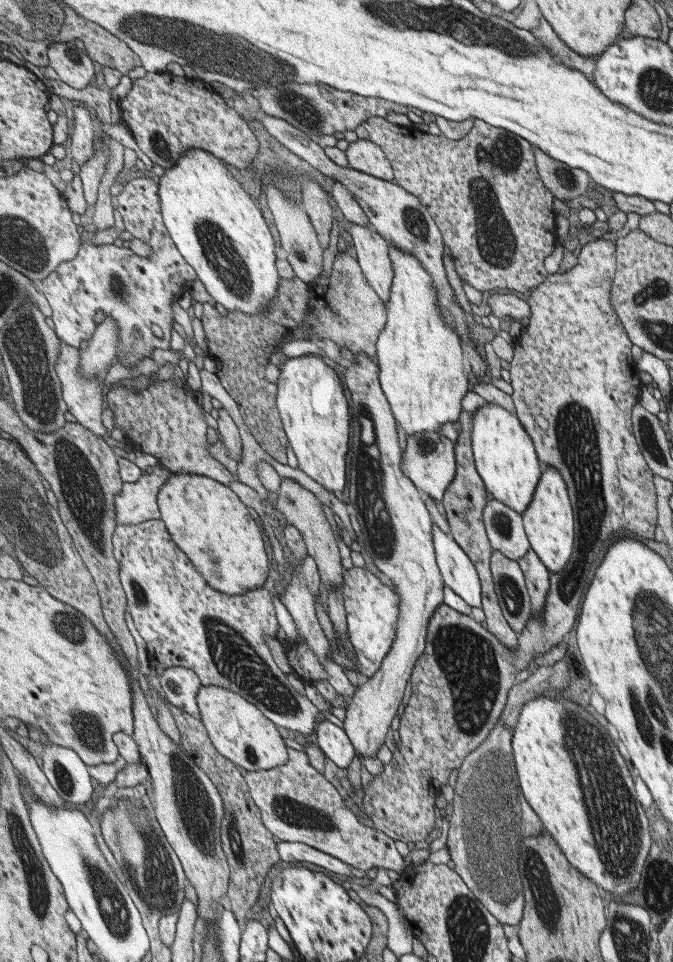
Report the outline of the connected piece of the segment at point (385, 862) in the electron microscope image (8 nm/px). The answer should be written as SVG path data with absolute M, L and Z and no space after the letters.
M290 750L291 760L283 766L271 770L247 771L244 770L244 777L250 786L250 793L258 807L262 810L262 821L264 825L281 841L301 842L339 858L359 870L377 868L387 869L401 873L407 866L404 865L403 857L397 853L394 840L375 830L369 823L357 824L357 820L351 820L352 810L347 807L345 800L341 798L339 790L311 765L309 756L304 751Z

